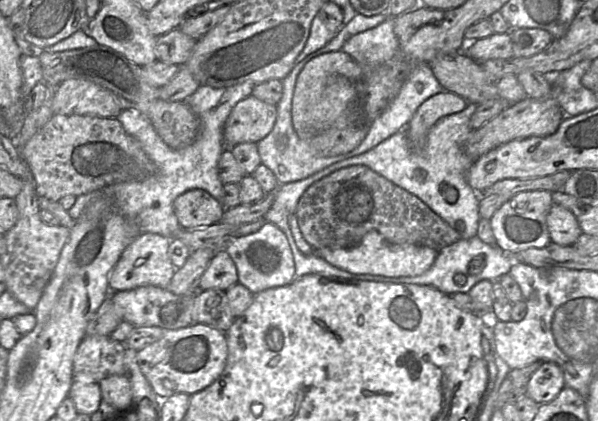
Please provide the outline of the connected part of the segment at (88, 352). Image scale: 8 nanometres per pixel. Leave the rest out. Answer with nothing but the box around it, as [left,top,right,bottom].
[73,335,126,383]

